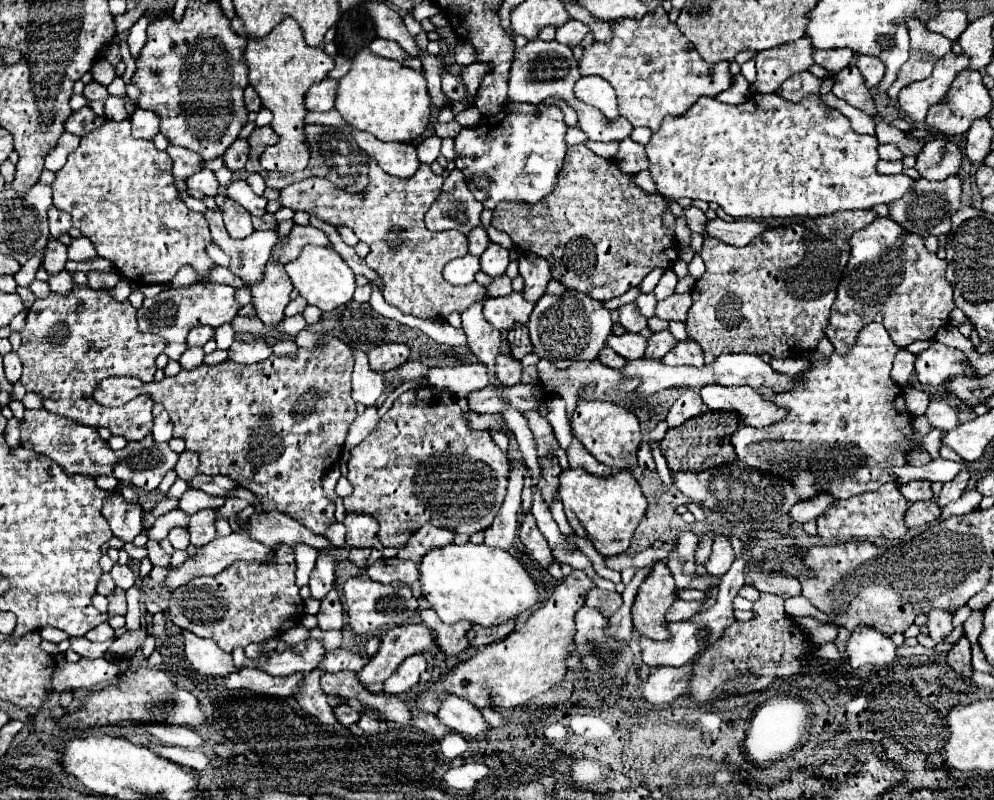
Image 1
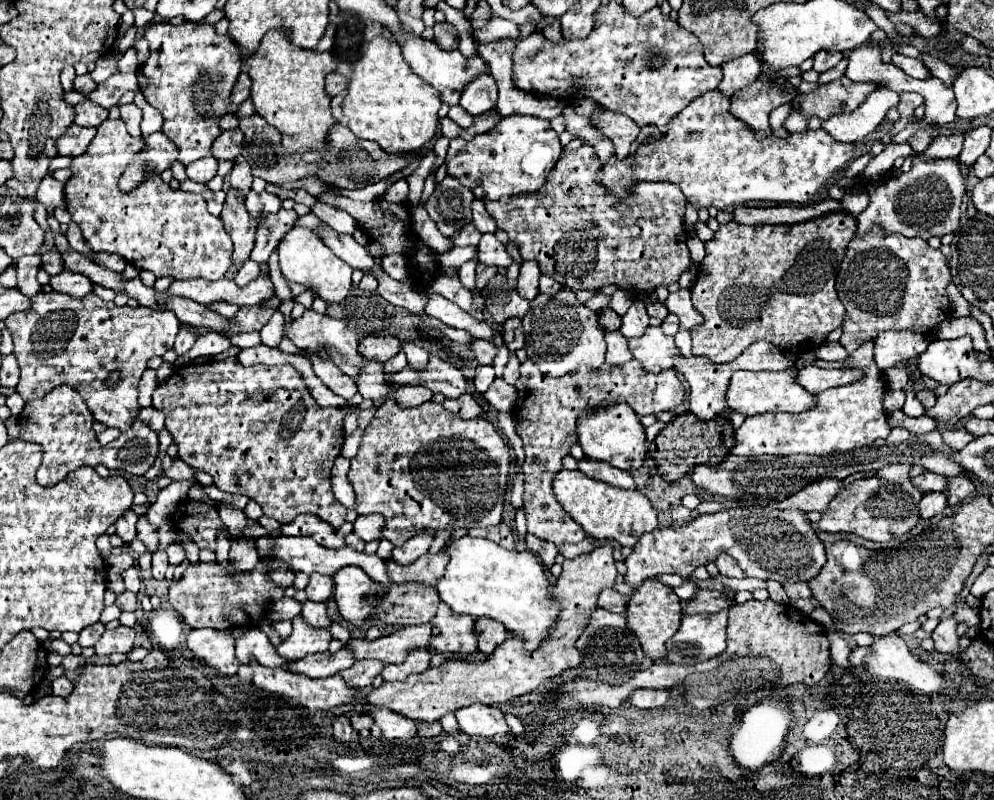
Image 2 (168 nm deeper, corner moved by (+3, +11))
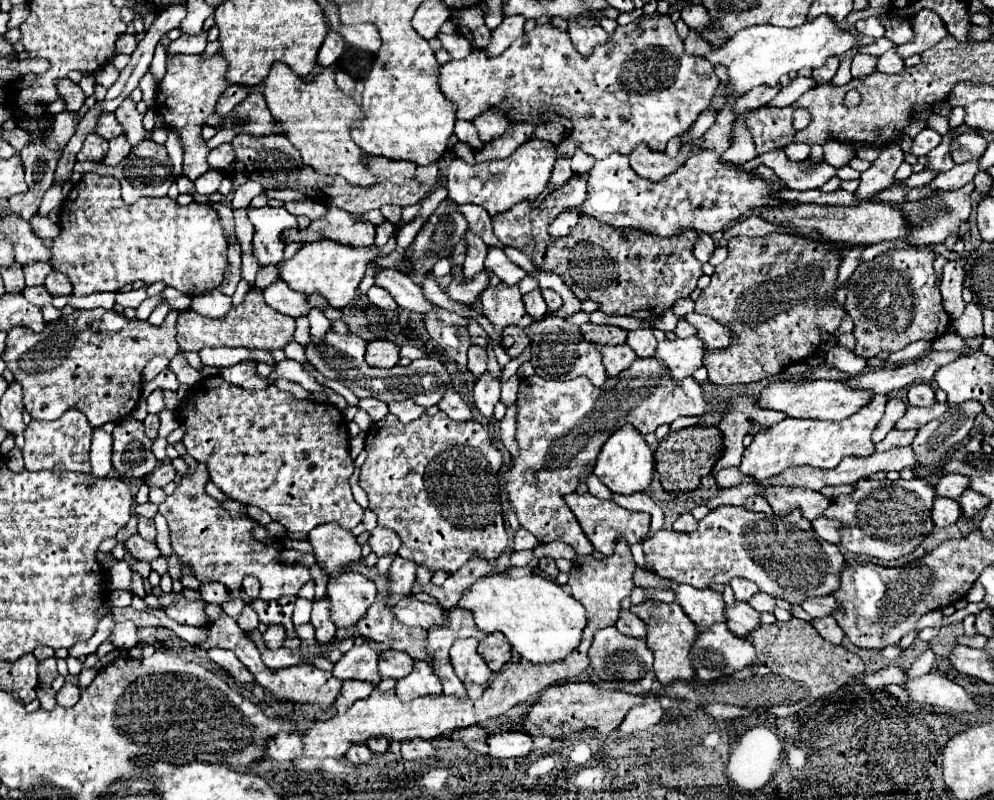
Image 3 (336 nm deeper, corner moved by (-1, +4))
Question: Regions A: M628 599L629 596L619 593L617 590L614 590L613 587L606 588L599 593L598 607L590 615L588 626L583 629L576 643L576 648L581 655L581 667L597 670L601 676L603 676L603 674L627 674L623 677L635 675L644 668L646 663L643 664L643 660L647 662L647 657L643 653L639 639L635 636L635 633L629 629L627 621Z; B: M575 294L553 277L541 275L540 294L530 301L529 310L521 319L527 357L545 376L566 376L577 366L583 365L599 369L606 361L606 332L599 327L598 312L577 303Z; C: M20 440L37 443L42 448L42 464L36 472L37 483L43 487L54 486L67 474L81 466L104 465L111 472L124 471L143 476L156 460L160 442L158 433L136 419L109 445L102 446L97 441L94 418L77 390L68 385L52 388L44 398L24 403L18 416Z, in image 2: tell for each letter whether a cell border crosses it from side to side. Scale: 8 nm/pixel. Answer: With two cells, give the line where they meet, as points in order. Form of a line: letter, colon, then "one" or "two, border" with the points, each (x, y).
A: two, border (598, 607), (600, 606), (609, 611), (625, 615)
B: two, border (564, 288), (560, 288), (550, 294), (540, 293)
C: one

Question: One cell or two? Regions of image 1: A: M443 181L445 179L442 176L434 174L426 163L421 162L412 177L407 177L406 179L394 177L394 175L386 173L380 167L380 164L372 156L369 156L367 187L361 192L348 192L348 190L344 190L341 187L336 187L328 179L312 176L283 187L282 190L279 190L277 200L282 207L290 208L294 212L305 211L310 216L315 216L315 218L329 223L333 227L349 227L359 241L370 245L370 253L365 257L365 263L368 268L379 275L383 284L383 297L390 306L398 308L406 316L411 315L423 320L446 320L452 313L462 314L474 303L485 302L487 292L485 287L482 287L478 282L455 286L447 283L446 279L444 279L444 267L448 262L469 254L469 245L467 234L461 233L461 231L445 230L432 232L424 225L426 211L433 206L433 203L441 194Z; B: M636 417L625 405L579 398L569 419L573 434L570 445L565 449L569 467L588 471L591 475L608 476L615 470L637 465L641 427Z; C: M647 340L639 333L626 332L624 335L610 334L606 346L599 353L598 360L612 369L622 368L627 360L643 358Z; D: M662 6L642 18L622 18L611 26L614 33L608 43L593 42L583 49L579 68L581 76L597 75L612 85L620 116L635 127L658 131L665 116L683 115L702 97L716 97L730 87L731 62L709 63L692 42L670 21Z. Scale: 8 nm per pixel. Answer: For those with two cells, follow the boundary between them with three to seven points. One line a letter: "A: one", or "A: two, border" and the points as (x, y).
A: one
B: two, border (573, 437), (598, 461), (603, 462), (614, 470)
C: two, border (605, 347), (608, 346), (627, 359)
D: one

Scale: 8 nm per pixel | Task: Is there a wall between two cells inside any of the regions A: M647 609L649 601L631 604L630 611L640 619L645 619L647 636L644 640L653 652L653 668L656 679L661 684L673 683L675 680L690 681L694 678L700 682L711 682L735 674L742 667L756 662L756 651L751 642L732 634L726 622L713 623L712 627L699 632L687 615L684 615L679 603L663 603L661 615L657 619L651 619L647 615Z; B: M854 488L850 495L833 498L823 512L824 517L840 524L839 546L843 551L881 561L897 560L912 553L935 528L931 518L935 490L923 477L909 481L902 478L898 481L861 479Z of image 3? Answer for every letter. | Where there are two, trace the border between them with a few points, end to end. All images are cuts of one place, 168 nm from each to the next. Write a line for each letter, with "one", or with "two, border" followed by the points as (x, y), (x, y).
A: two, border (700, 632), (694, 638), (687, 653), (687, 658), (692, 666), (695, 677)
B: one

